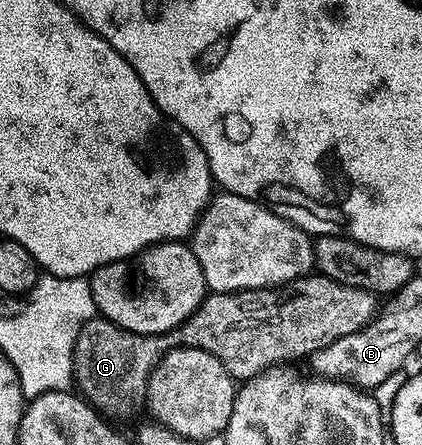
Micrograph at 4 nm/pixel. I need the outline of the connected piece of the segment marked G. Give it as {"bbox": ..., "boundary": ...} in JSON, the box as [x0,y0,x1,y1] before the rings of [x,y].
{"bbox":[73,275,376,421],"boundary":[[[307,275],[298,277],[295,281],[290,281],[287,285],[281,286],[280,291],[277,288],[272,289],[245,289],[244,291],[236,291],[235,293],[210,293],[200,303],[200,307],[196,307],[196,311],[181,325],[172,330],[168,330],[162,334],[136,334],[132,331],[125,330],[124,327],[118,326],[114,322],[106,320],[101,315],[95,315],[83,325],[78,332],[78,338],[74,343],[74,374],[73,384],[76,386],[77,392],[81,394],[85,400],[89,401],[103,417],[114,419],[119,417],[120,420],[126,421],[133,415],[134,409],[142,409],[144,405],[144,394],[146,392],[146,384],[150,378],[150,373],[155,366],[158,365],[160,359],[165,353],[169,353],[172,349],[199,349],[200,351],[208,351],[208,355],[212,355],[216,359],[220,359],[220,363],[224,367],[224,371],[228,371],[231,377],[235,379],[245,379],[247,377],[255,377],[257,373],[262,373],[265,369],[271,369],[273,365],[281,365],[283,363],[298,363],[298,360],[309,359],[316,351],[320,351],[324,347],[328,347],[332,343],[336,343],[336,339],[344,339],[344,335],[352,335],[356,331],[364,328],[369,321],[374,320],[376,316],[375,294],[357,289],[356,287],[348,287],[336,283],[332,279],[321,275]]]}

